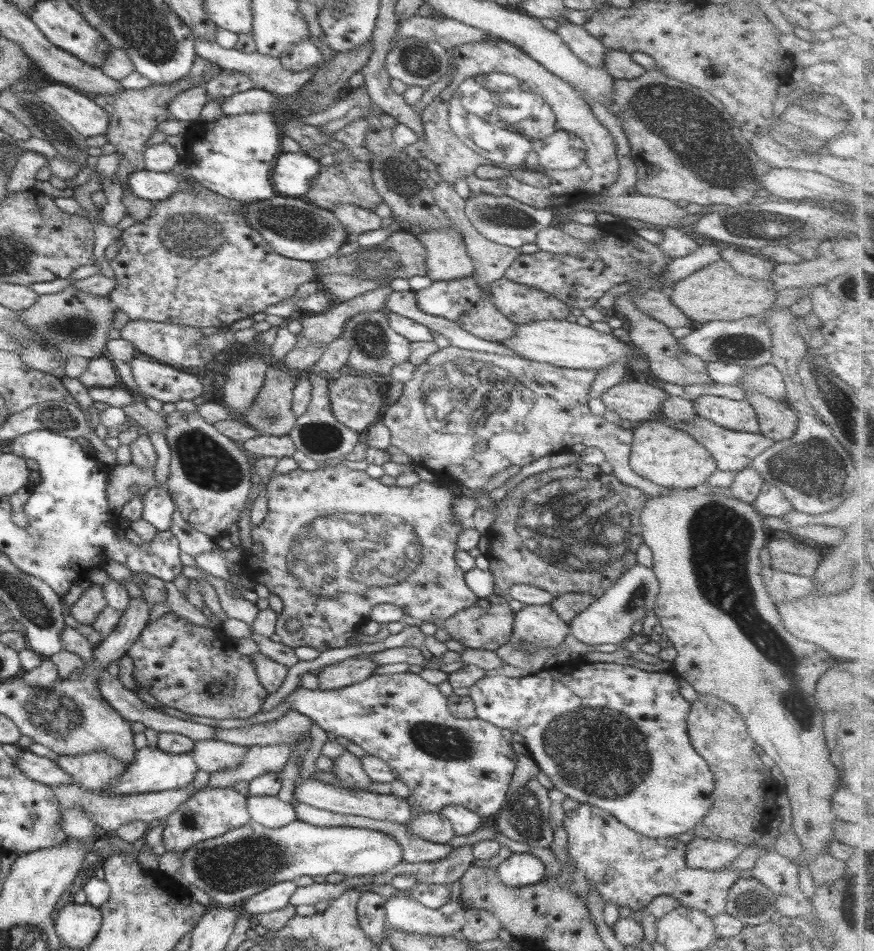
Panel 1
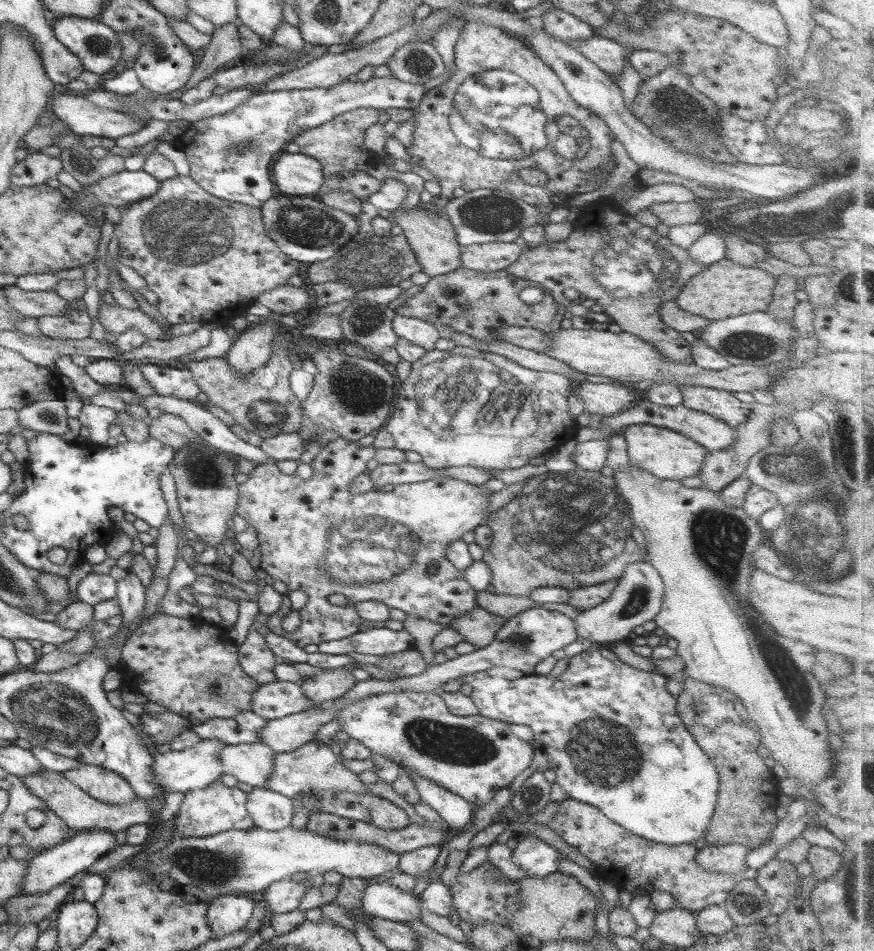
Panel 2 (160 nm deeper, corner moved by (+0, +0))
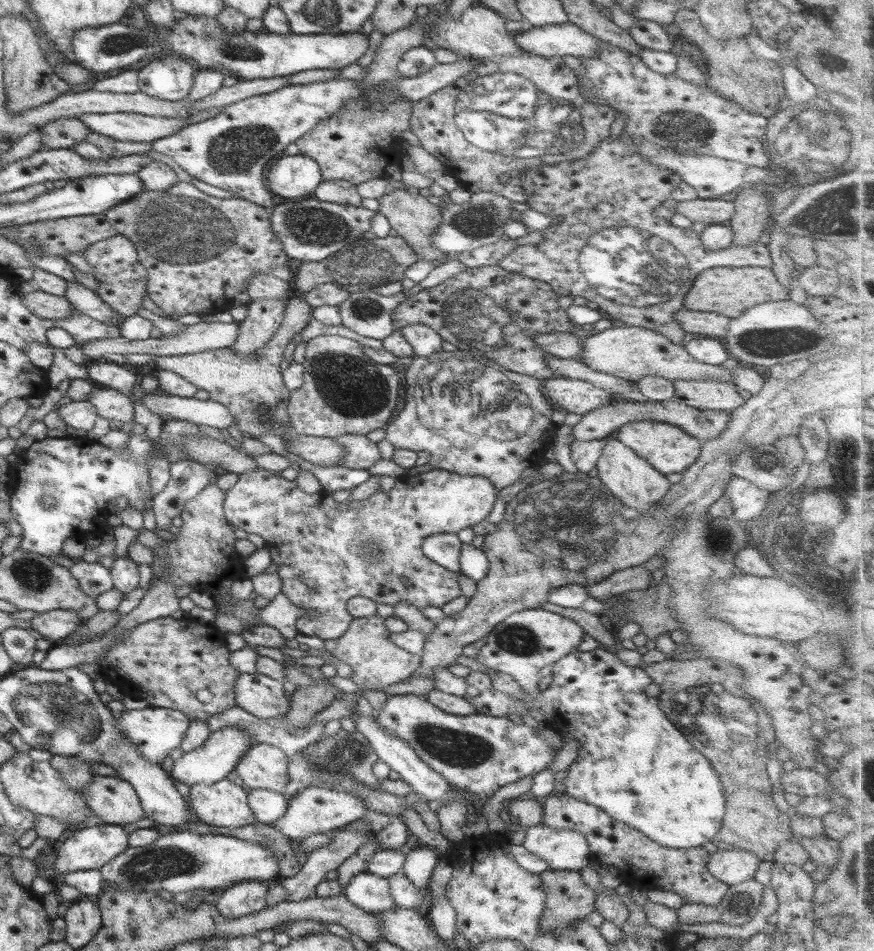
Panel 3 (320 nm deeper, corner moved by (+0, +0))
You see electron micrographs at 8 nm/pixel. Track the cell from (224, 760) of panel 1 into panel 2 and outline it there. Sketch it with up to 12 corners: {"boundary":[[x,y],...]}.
{"boundary":[[266,744],[225,745],[224,774],[263,787],[274,769]]}

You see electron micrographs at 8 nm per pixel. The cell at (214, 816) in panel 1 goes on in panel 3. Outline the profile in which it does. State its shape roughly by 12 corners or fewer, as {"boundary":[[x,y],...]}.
{"boundary":[[225,777],[190,786],[197,820],[233,830],[256,823]]}

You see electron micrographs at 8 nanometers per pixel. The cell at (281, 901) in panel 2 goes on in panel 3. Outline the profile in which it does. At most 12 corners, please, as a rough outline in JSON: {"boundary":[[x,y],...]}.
{"boundary":[[361,819],[311,851],[295,876],[278,878],[285,901],[312,895],[364,843]]}

